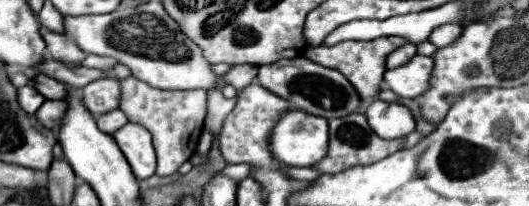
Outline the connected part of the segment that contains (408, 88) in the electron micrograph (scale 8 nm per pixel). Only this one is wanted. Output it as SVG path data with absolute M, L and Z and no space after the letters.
M415 55L407 65L387 71L385 83L399 97L415 99L429 89L431 71L433 71L433 59L423 57L423 55Z

